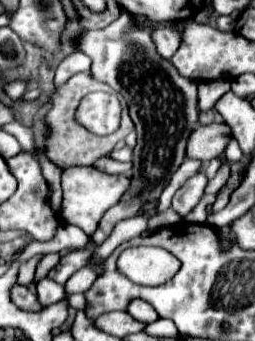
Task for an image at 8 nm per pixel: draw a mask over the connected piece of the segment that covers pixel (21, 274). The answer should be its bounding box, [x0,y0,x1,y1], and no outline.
[18,255,43,285]

